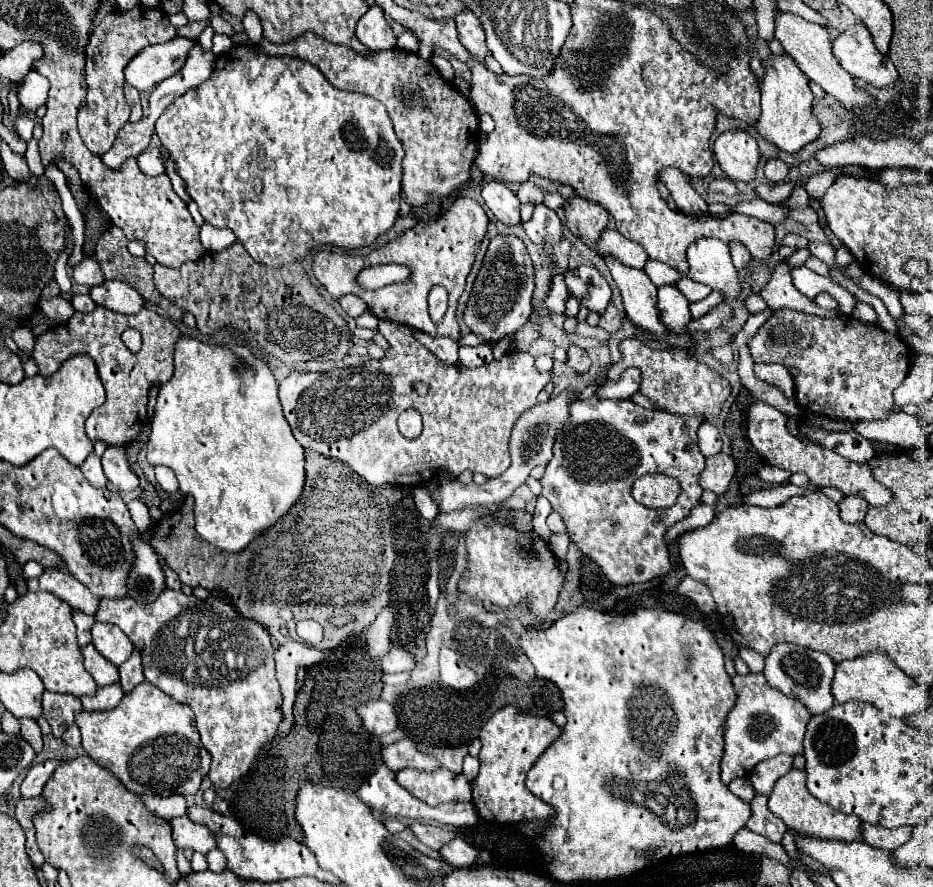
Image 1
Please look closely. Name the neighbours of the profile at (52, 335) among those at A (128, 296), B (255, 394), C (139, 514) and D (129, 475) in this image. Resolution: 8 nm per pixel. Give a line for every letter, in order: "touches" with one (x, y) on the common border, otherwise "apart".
A: touches (119, 312)
B: touches (173, 361)
C: apart
D: touches (117, 444)

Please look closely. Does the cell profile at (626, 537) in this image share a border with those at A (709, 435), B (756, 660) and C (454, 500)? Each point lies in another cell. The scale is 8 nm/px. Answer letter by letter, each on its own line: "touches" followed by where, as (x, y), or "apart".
A: touches (697, 441)
B: apart
C: touches (561, 429)

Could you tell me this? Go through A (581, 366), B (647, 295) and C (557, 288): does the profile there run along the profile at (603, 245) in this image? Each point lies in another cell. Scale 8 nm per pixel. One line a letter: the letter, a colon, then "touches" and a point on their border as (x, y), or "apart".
A: apart
B: touches (624, 264)
C: apart

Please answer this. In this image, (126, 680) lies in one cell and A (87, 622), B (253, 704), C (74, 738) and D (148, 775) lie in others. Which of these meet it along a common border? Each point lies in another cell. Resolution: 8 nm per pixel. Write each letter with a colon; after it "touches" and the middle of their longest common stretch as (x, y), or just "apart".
A: apart
B: touches (141, 662)
C: apart
D: touches (135, 686)

